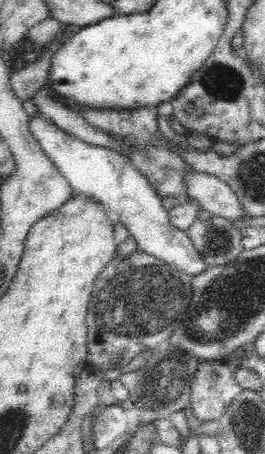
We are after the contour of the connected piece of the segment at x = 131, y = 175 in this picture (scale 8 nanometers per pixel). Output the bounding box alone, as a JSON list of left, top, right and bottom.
[29,114,208,277]

